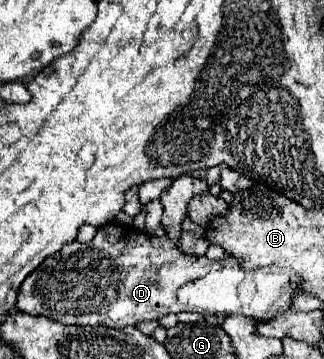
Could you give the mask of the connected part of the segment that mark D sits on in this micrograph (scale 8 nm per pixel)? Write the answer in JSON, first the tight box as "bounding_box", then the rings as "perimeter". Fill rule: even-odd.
{"bounding_box":[16,175,302,329],"perimeter":[[[182,175],[172,181],[160,200],[164,211],[161,223],[167,235],[152,237],[120,225],[104,225],[88,243],[64,245],[34,269],[18,291],[16,309],[30,315],[46,315],[64,325],[106,325],[122,329],[138,321],[154,321],[166,313],[196,311],[244,315],[256,321],[282,317],[296,295],[302,293],[302,277],[276,265],[244,269],[242,261],[226,255],[220,261],[194,257],[180,251],[178,241],[182,221],[188,217],[188,203],[194,195],[206,193],[208,183],[198,177]]]}

